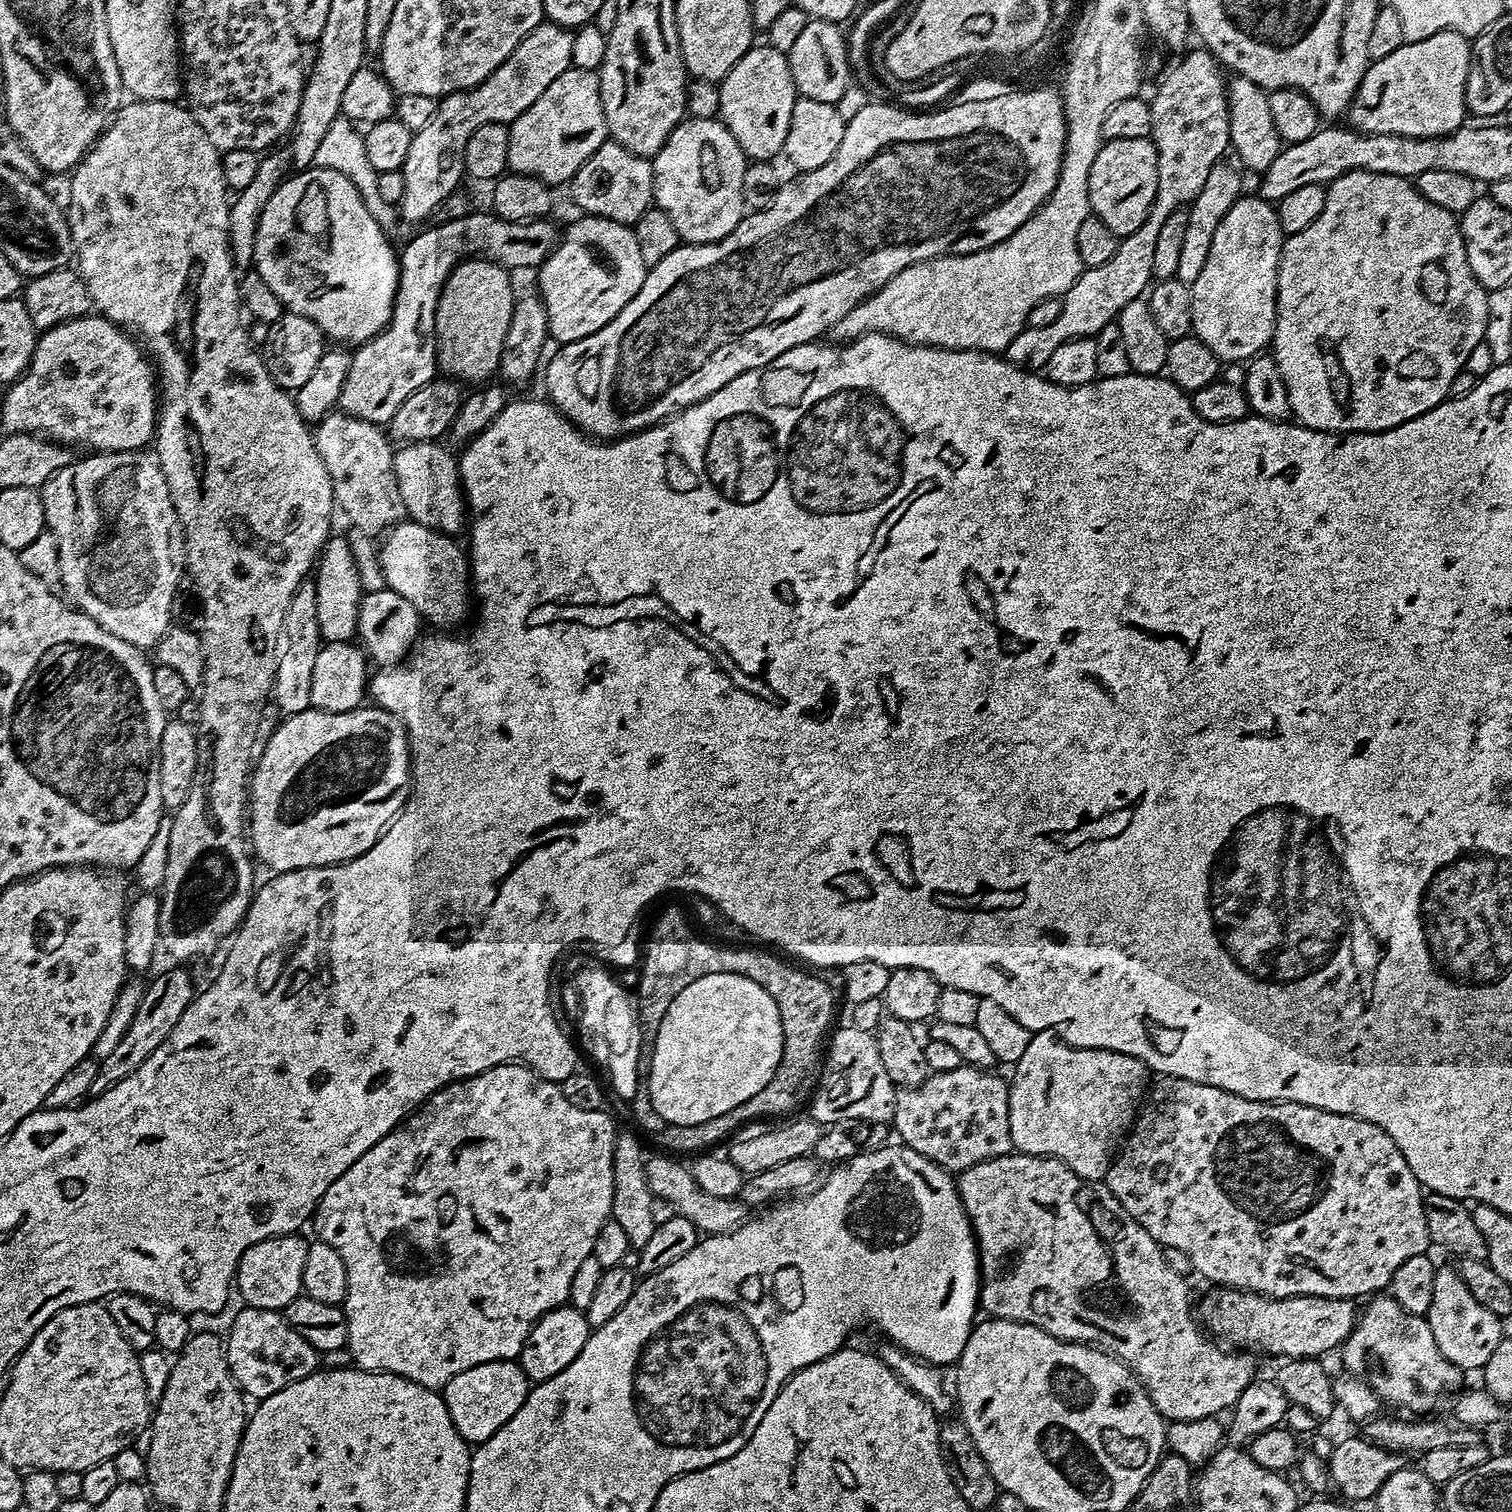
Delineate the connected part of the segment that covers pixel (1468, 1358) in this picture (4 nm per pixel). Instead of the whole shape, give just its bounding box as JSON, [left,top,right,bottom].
[1426,1267,1506,1370]

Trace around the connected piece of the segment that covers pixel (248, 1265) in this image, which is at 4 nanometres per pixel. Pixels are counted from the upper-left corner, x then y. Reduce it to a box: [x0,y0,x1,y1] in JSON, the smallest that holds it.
[235,1235,309,1310]

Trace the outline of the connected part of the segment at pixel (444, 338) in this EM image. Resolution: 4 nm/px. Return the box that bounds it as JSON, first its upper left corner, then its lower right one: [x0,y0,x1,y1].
[436,258,514,382]

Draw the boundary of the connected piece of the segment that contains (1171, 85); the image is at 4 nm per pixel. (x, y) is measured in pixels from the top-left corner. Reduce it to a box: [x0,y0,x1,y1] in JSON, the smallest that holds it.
[1006,46,1232,370]

